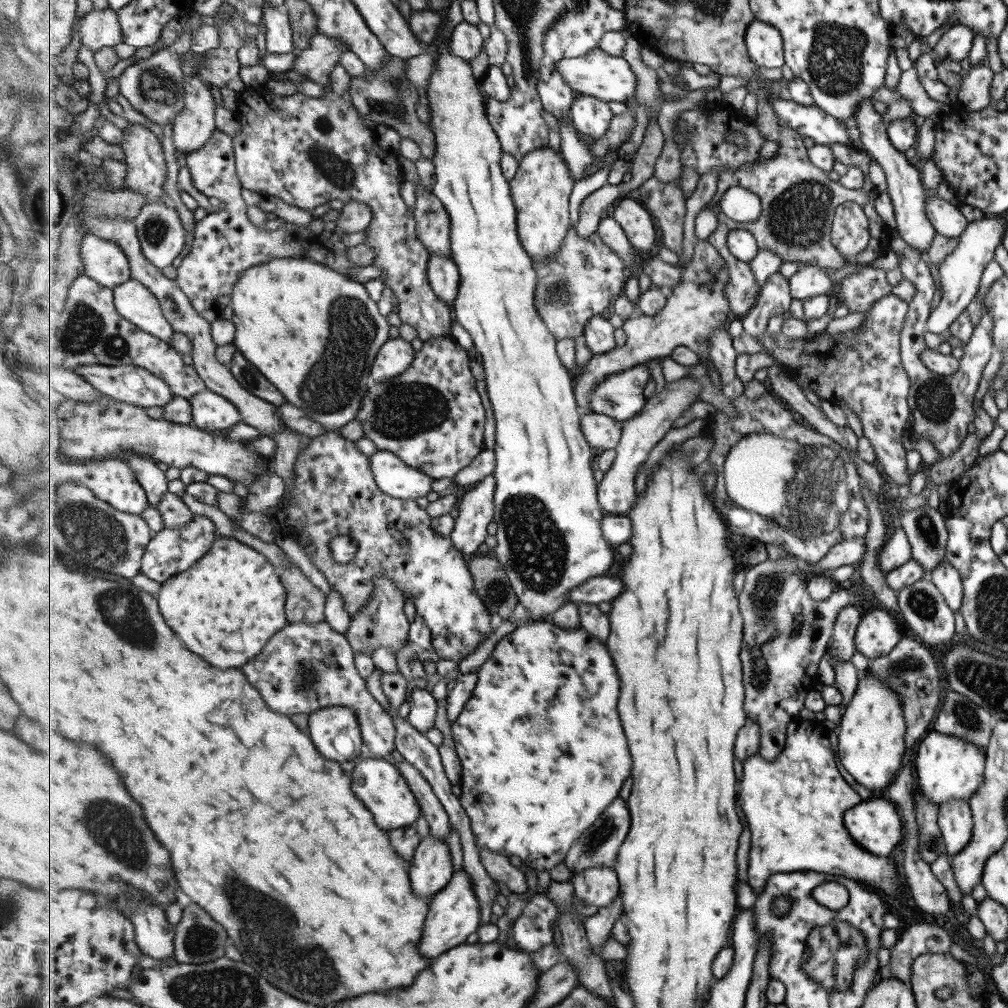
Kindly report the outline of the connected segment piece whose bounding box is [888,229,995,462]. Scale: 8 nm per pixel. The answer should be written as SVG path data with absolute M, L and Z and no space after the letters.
M891 229L889 239L888 250L898 256L897 267L902 278L906 278L915 287L915 294L908 303L899 333L901 364L910 380L910 391L906 400L910 412L908 434L913 441L921 439L929 441L933 449L939 452L937 461L939 462L961 445L967 436L967 424L973 423L974 415L971 408L973 394L977 390L981 371L995 350L991 338L992 318L987 311L983 311L978 323L972 327L969 340L962 347L963 356L958 360L958 369L949 376L936 377L920 359L920 352L926 347L923 342L923 332L926 331L926 318L930 311L929 302L935 294L931 273L920 254L906 245L895 229Z

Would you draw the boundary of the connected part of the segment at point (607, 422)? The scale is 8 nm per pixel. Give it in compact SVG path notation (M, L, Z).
M583 413L581 429L591 447L602 450L616 449L623 436L623 423L606 414Z

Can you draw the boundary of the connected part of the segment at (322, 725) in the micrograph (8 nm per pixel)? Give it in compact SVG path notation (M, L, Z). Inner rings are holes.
M347 706L325 707L310 714L308 733L318 749L334 761L355 760L365 743L358 714Z

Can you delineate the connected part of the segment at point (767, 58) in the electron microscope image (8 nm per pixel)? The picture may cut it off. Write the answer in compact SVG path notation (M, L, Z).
M755 19L745 37L750 57L763 68L781 68L786 64L784 38L775 26Z

